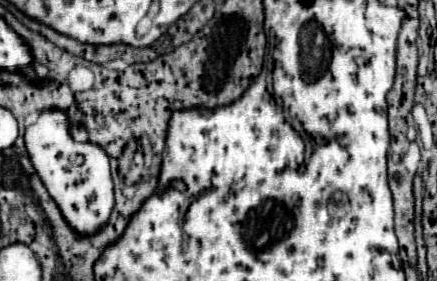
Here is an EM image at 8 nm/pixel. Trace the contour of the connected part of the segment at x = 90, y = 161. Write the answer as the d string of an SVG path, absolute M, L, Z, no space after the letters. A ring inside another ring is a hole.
M43 111L39 115L39 121L29 127L29 157L68 224L71 224L79 235L94 235L108 223L113 210L113 183L109 173L109 159L101 147L93 143L73 141L67 127L67 117L61 111ZM77 155L83 157L81 165L75 163Z

